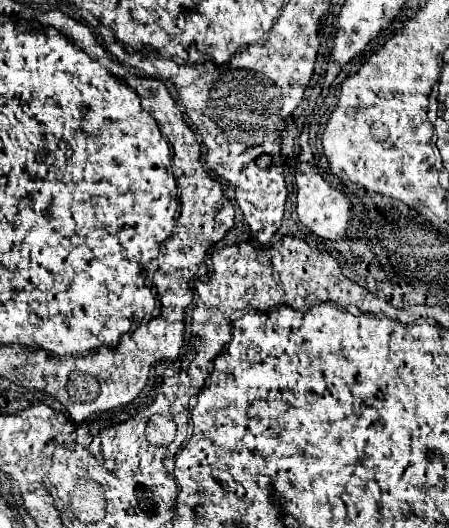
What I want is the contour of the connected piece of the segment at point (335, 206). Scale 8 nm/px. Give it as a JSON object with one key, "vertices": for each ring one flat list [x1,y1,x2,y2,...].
{"vertices":[[309,165,307,171,297,171,295,173,295,183,297,183,297,215,299,221,315,235,319,235,321,239,331,239,331,241,339,241,347,235,347,227,349,227,349,219,351,219,351,209,349,209,349,201,347,197,333,189,319,173,313,165]]}

